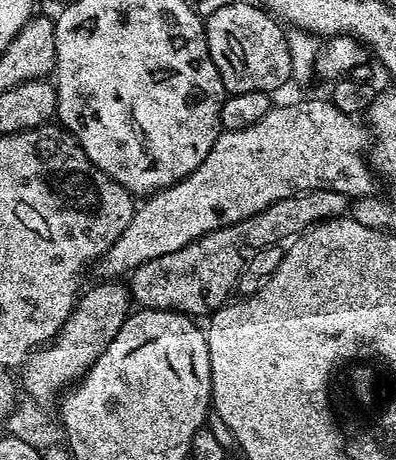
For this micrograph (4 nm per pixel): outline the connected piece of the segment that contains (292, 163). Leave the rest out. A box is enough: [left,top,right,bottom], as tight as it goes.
[96,98,375,280]

